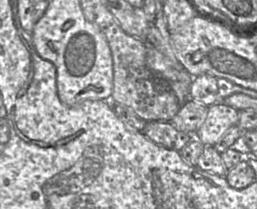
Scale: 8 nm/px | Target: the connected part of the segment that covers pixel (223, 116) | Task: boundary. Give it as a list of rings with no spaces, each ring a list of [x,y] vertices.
[[[224,104],[207,108],[206,118],[196,131],[196,138],[205,146],[213,147],[231,127],[237,125],[240,111]]]

